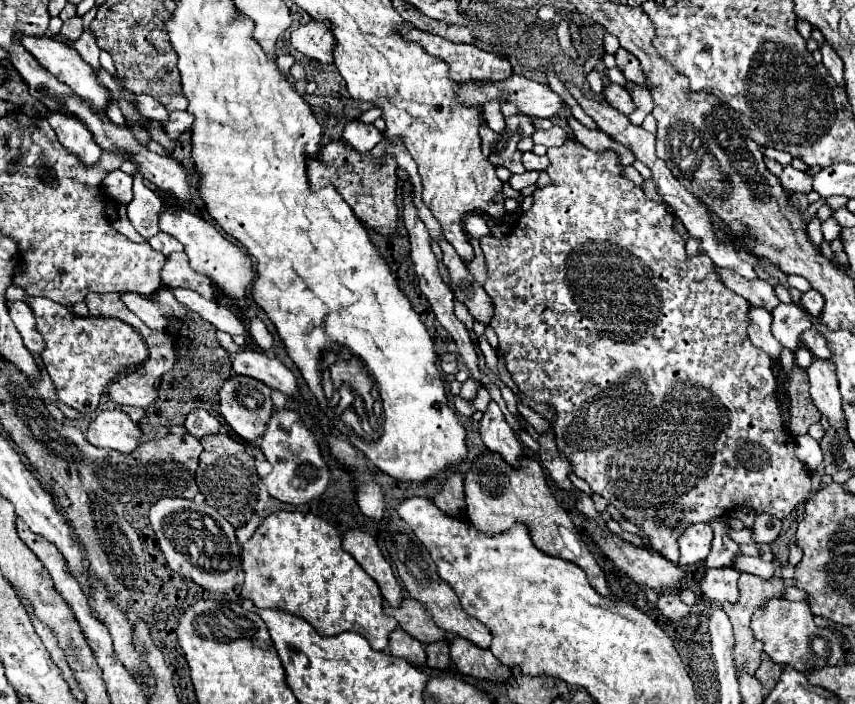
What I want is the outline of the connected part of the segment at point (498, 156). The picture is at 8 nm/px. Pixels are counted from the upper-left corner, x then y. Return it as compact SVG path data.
M489 126L481 130L481 148L489 162L495 166L505 166L509 172L523 174L525 166L521 162L521 152L517 150L517 136L511 134L495 134Z

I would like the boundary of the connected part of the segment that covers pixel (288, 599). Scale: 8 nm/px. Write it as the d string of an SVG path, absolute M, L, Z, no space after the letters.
M273 512L261 522L251 540L245 542L241 548L245 572L241 596L251 600L255 608L285 610L295 616L301 616L321 636L335 636L349 630L367 638L375 650L387 648L389 634L397 628L397 622L395 618L383 614L383 598L377 582L365 574L365 570L347 550L343 550L341 536L329 522L309 512Z

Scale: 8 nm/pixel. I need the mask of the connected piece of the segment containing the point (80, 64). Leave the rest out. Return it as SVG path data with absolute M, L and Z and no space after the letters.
M27 36L27 38L23 38L21 42L25 44L27 50L31 50L31 54L39 60L39 64L41 64L45 70L49 70L49 72L51 72L57 80L61 80L63 84L67 84L79 98L83 98L85 102L89 102L93 108L97 108L97 110L101 110L101 112L109 106L109 96L111 96L109 88L105 88L105 86L99 82L95 70L79 56L79 52L77 52L75 48L71 48L71 46L67 46L67 44L59 42L59 40L47 38L47 36L43 36L43 38L31 38L31 36Z

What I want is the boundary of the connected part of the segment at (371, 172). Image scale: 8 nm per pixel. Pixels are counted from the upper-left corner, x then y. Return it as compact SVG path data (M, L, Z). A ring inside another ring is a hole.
M341 140L325 144L315 158L307 160L309 182L313 188L333 184L357 218L381 234L393 234L397 228L397 162L391 154L375 158L371 152L357 152Z

